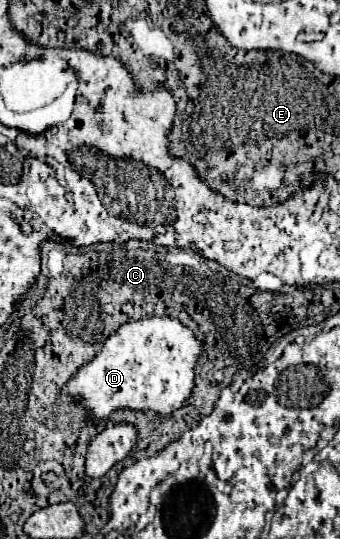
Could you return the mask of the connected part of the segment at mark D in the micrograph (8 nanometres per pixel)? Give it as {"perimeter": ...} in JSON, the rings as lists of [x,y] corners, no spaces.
{"perimeter":[[[171,315],[129,321],[105,339],[101,353],[87,365],[81,365],[61,393],[69,395],[73,405],[81,405],[87,411],[85,421],[89,425],[107,423],[117,409],[153,411],[159,417],[171,417],[189,403],[201,353],[203,339]]]}

